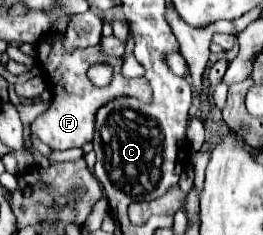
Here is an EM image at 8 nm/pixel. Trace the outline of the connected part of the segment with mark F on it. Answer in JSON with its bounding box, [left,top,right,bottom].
[32,33,152,149]

